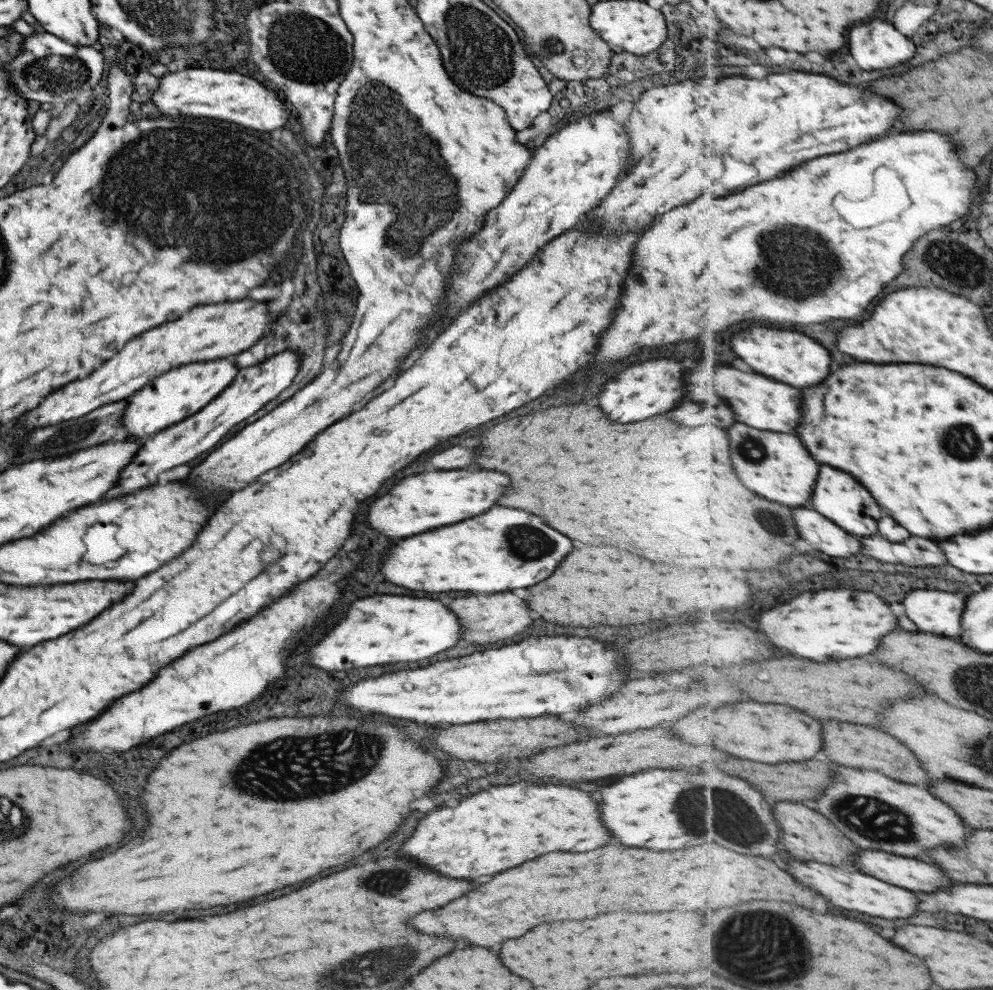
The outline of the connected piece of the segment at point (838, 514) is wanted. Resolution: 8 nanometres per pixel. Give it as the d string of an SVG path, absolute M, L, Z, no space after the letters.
M821 466L821 476L817 478L817 488L813 490L813 508L833 520L837 526L851 532L857 537L877 535L879 528L877 522L881 520L883 512L875 498L869 494L867 488L863 488L853 476L847 472L835 470L831 466Z

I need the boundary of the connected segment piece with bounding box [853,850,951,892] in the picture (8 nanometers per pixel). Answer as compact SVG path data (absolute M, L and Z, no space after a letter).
M863 850L855 858L853 866L865 874L877 876L879 880L909 888L913 892L933 892L939 886L951 886L947 874L943 874L937 866L915 858L895 856L889 852Z

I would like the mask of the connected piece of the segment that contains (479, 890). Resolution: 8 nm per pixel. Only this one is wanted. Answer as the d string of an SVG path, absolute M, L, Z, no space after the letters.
M607 844L593 852L545 854L535 860L523 862L517 868L509 868L505 872L495 874L491 880L473 888L473 892L467 892L465 896L437 910L419 912L411 920L407 920L407 924L423 934L445 936L455 942L463 942L467 946L491 948L503 940L523 936L529 928L537 924L579 922L579 920L595 918L599 914L629 912L631 916L633 914L661 914L663 916L665 912L673 914L679 910L723 908L723 906L735 906L739 902L749 902L749 900L785 900L785 902L797 902L805 908L813 908L815 896L817 892L799 884L789 872L781 870L773 860L757 858L757 856L743 856L719 844L701 844L701 846L677 850L677 852L649 852L641 848L625 848L619 844Z

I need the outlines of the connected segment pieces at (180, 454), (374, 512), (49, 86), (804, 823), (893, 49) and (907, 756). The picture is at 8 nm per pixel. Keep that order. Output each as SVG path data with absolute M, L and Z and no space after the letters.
M293 352L275 354L275 356L267 358L263 362L263 366L259 362L257 366L241 368L237 372L237 376L233 378L233 382L217 396L217 400L213 400L205 408L201 408L201 416L197 412L185 420L185 426L173 424L173 428L165 428L165 432L161 432L161 434L157 432L157 436L153 440L149 438L141 444L141 448L137 450L137 456L133 456L131 462L125 464L125 468L121 468L119 480L117 480L119 492L113 498L121 498L125 494L133 494L141 488L147 488L157 482L157 474L161 474L163 470L183 466L183 464L191 462L193 458L197 458L199 454L211 450L219 440L223 440L223 436L235 424L239 424L241 420L255 414L263 404L267 404L283 388L287 388L293 380L295 372L297 372L297 356Z
M435 470L401 478L389 492L369 504L367 524L377 534L387 538L405 538L417 532L453 524L479 512L489 510L509 484L507 476L499 472L465 472L465 470Z
M45 32L33 33L23 37L19 53L3 67L17 96L41 104L47 102L64 106L69 100L75 99L82 92L90 92L97 85L101 78L104 57L103 51L89 46L73 46Z
M779 802L773 812L781 826L781 842L793 856L799 856L803 860L817 860L823 864L843 864L855 858L855 852L859 848L847 840L845 834L837 830L829 820L825 820L823 814L795 802Z
M883 20L855 26L849 34L849 46L851 54L865 70L893 68L917 54L915 42Z
M841 722L823 724L825 752L835 762L851 766L851 768L869 768L869 770L885 772L887 776L901 780L901 756L903 756L903 782L907 782L907 784L929 784L931 782L929 774L921 768L921 764L919 764L919 772L917 772L917 758L905 744L901 746L901 742L895 736L889 736L887 732L881 732L881 730L875 730L869 726L859 726L859 724L851 724L851 734L849 734L849 732L841 730L841 726L847 728L847 724L841 724Z

